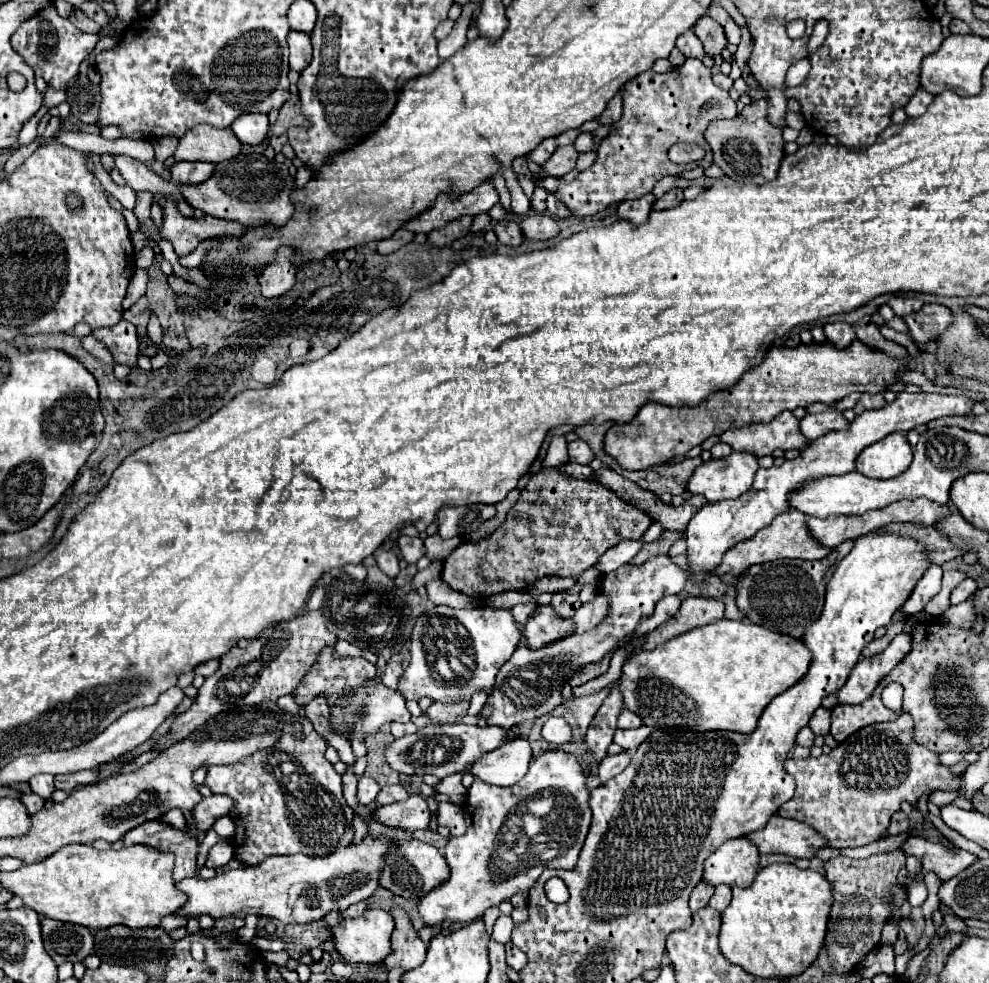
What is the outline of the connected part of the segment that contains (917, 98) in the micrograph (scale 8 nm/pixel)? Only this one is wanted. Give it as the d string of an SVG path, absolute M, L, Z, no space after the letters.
M920 88L920 90L912 96L912 100L906 104L904 110L906 110L906 114L908 114L910 118L914 118L914 116L922 116L932 100L934 100L934 96L932 96L930 92L926 92L924 88Z

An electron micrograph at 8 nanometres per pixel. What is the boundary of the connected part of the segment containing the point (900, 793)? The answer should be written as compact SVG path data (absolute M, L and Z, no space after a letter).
M900 714L900 718L894 722L872 724L854 732L842 744L838 744L838 748L834 748L828 756L824 754L820 758L808 756L802 760L788 758L784 770L796 780L796 794L792 800L780 806L778 814L812 826L828 840L830 848L850 848L850 846L870 844L880 836L884 836L892 814L900 810L902 802L914 806L922 794L934 790L952 792L958 790L960 784L958 774L954 774L948 766L940 764L936 752L928 750L926 746L914 740L914 720L908 714Z

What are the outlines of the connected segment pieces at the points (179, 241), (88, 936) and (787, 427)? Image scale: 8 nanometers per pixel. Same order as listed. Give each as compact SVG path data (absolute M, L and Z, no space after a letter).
M158 198L158 202L164 208L164 224L160 228L162 240L170 242L174 246L174 252L178 256L188 256L196 250L196 246L202 240L216 238L216 236L244 236L248 226L234 222L234 220L220 220L214 216L204 216L200 220L184 218L174 202L168 202L166 198Z
M42 918L44 948L56 964L82 962L94 948L94 936L86 926Z
M784 410L768 424L728 430L720 436L736 452L748 452L754 456L766 456L774 450L804 450L808 448L808 438L800 432L800 420Z

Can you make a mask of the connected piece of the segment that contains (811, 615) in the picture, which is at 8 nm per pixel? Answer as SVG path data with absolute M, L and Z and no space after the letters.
M856 540L842 542L822 560L772 560L750 566L748 572L736 584L738 608L752 624L800 640L806 634L808 626L820 616L820 610L824 606L826 582L838 562L852 550L854 542Z

